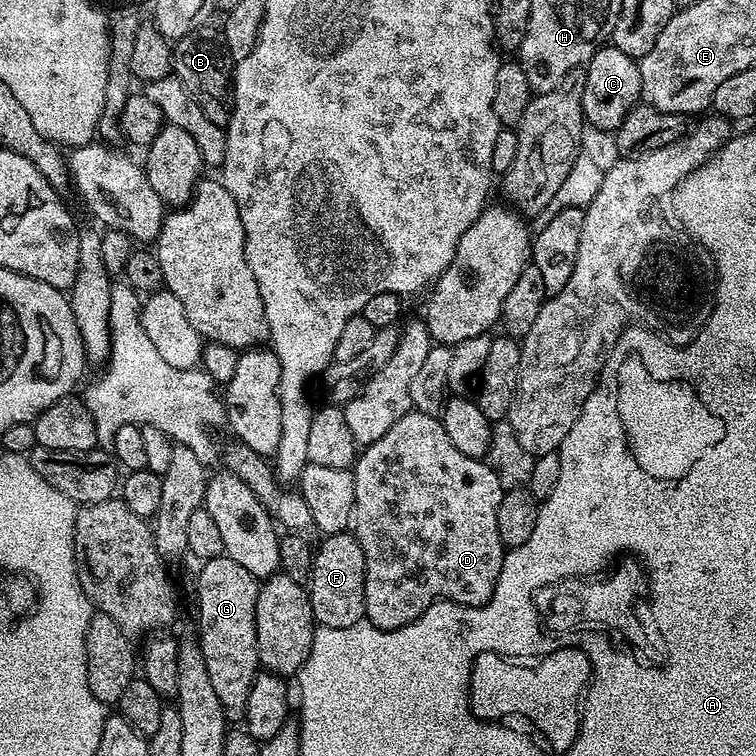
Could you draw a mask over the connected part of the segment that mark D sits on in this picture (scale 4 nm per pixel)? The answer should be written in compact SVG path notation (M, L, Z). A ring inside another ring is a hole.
M415 410L408 412L378 442L367 445L357 455L352 468L354 478L354 535L357 542L362 546L366 558L366 574L364 575L364 614L367 623L378 626L383 632L386 630L398 630L410 622L414 622L421 614L436 603L438 600L453 600L456 604L465 604L467 608L476 608L494 594L494 586L498 582L498 574L502 570L504 553L506 551L502 538L498 534L498 506L502 502L506 489L500 485L498 474L494 474L491 464L483 459L475 460L462 450L457 450L454 442L446 438L446 430L443 423L436 416L422 414Z

